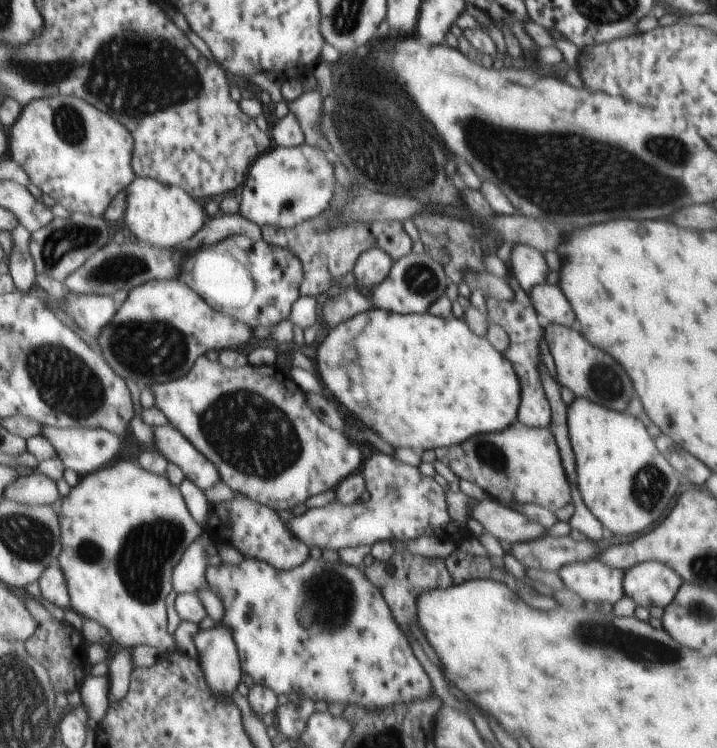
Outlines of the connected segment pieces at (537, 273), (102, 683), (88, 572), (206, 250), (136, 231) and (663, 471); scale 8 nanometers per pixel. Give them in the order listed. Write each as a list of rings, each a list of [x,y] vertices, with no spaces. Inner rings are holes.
[[[521,243],[511,247],[509,253],[511,274],[523,292],[529,296],[532,286],[545,282],[547,264],[541,252]]]
[[[108,674],[102,676],[87,676],[81,686],[81,698],[83,706],[87,708],[89,722],[87,728],[93,731],[99,727],[100,722],[107,714],[108,709]]]
[[[116,460],[112,466],[100,469],[95,473],[90,473],[81,482],[77,483],[76,486],[71,488],[69,494],[64,496],[57,506],[62,531],[60,535],[62,552],[58,563],[63,568],[60,572],[67,576],[67,582],[69,582],[71,607],[83,618],[95,620],[95,622],[107,628],[113,640],[121,648],[133,650],[134,648],[139,648],[139,646],[155,646],[161,654],[177,650],[177,640],[175,640],[175,636],[169,634],[169,628],[167,628],[167,616],[169,616],[169,612],[167,612],[167,596],[173,590],[173,580],[171,578],[173,578],[173,572],[179,566],[179,562],[183,561],[187,546],[191,544],[191,540],[195,536],[199,536],[203,531],[198,525],[193,526],[193,520],[191,520],[191,516],[187,514],[185,508],[185,500],[179,488],[175,488],[169,480],[165,480],[165,478],[161,478],[161,476],[157,476],[157,474],[153,474],[151,471],[147,472],[138,463],[129,462],[129,460]]]
[[[236,235],[202,247],[188,257],[179,280],[205,298],[213,309],[257,328],[287,319],[289,306],[299,296],[301,266],[299,259],[280,247],[269,247],[263,240],[253,243],[245,236]]]
[[[138,176],[134,184],[127,190],[129,190],[130,196],[128,197],[128,212],[124,217],[125,224],[141,243],[155,248],[177,249],[190,240],[205,224],[205,214],[199,208],[199,204],[195,200],[191,200],[186,190],[182,190],[180,187],[168,186],[153,178]]]
[[[573,398],[566,406],[565,424],[568,439],[574,454],[574,470],[577,476],[576,488],[587,510],[615,536],[629,536],[645,532],[663,510],[669,508],[671,498],[677,488],[677,478],[673,468],[665,462],[665,458],[657,452],[653,440],[637,418],[631,418],[627,412],[617,412],[587,398]]]

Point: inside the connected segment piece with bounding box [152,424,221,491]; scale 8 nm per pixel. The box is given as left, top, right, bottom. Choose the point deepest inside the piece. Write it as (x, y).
(171, 442)

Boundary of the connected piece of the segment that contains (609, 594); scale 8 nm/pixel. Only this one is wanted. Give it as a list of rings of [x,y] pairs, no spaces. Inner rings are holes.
[[[597,558],[587,561],[573,562],[572,564],[561,566],[558,570],[558,575],[564,588],[574,592],[584,602],[600,604],[607,601],[608,603],[613,604],[620,601],[623,597],[624,588],[621,588],[623,570],[606,566]]]

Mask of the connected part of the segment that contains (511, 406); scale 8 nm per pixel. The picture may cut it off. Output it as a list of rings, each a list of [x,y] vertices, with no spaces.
[[[370,309],[345,320],[343,324],[337,324],[335,328],[331,328],[327,332],[327,336],[317,346],[317,370],[321,374],[321,380],[323,380],[323,386],[327,388],[327,392],[331,392],[331,396],[335,396],[335,400],[339,400],[339,404],[343,408],[347,408],[353,416],[357,416],[363,424],[367,424],[383,442],[387,442],[391,446],[423,448],[423,450],[425,448],[433,448],[433,450],[449,448],[451,444],[459,444],[461,440],[467,440],[469,436],[473,436],[477,432],[504,429],[507,424],[512,424],[517,416],[519,380],[517,380],[517,374],[513,372],[511,362],[499,350],[495,350],[485,336],[475,336],[475,332],[471,332],[471,328],[465,324],[463,317],[453,318],[450,315],[445,320],[445,318],[437,318],[427,312],[401,315],[382,309]]]

